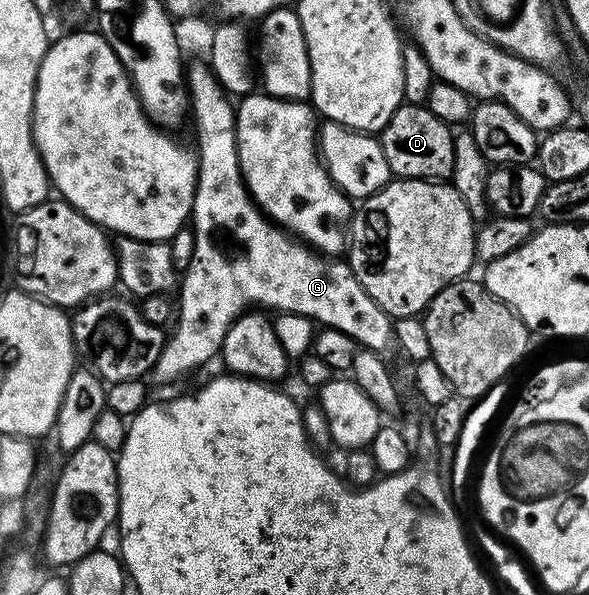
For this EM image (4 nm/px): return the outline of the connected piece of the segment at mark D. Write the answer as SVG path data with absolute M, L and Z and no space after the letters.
M404 102L393 113L393 117L389 117L389 125L383 127L381 142L392 176L432 181L450 180L455 160L455 135L449 124L437 118L426 105Z

